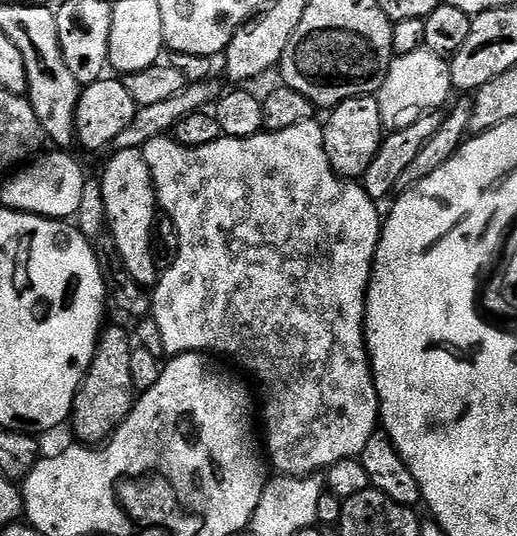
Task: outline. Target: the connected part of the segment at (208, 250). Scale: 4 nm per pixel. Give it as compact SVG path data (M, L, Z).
M317 120L304 122L303 124L295 124L295 128L283 128L283 132L279 132L278 134L262 132L249 138L226 138L223 136L217 142L203 144L203 148L187 148L183 144L179 144L177 139L172 136L162 136L152 139L147 143L143 147L143 153L147 160L147 168L153 177L153 186L157 190L157 200L160 209L167 216L171 216L171 220L175 224L177 235L179 236L179 256L175 260L175 264L171 264L171 268L164 270L160 277L158 277L156 287L151 294L151 317L155 320L155 324L159 324L159 333L163 336L165 354L176 356L178 354L199 354L208 352L210 355L226 354L229 358L237 358L238 364L241 365L259 385L261 385L261 402L265 405L265 434L263 430L263 446L267 451L267 458L271 463L272 469L274 466L274 471L276 471L278 475L285 475L291 478L308 478L311 474L328 470L331 464L335 464L339 460L360 458L363 447L367 445L367 440L371 440L371 436L378 433L379 430L377 389L373 383L373 370L369 367L369 349L365 347L365 297L369 291L369 278L373 274L373 258L377 254L377 245L381 239L383 214L382 211L377 211L378 203L375 199L371 196L367 196L364 185L358 184L353 180L340 178L340 176L333 171L331 164L327 160L327 152L325 151L325 131L322 123Z

